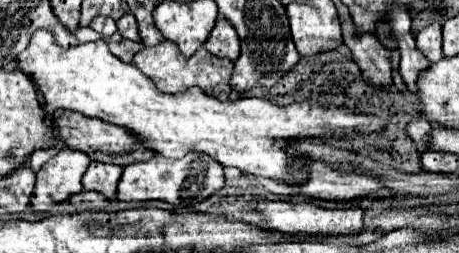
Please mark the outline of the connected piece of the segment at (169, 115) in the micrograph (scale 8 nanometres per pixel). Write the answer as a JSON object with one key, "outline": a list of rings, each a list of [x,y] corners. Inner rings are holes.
{"outline":[[[37,30],[37,34],[33,34],[29,46],[17,56],[17,66],[31,74],[41,88],[48,120],[52,120],[55,110],[69,108],[83,116],[129,128],[145,146],[165,158],[183,158],[187,152],[205,152],[221,166],[235,166],[241,172],[289,182],[301,182],[305,170],[289,170],[285,166],[287,150],[281,140],[325,136],[331,132],[377,132],[385,126],[385,122],[375,116],[309,102],[295,102],[289,106],[277,106],[261,98],[221,102],[203,94],[199,88],[185,90],[183,94],[163,94],[141,70],[113,56],[105,40],[61,48],[49,30]]]}

